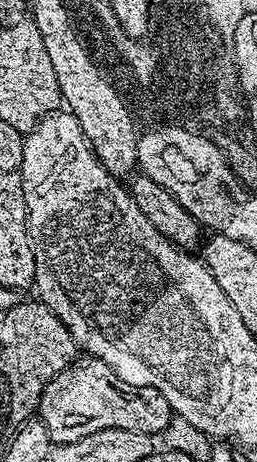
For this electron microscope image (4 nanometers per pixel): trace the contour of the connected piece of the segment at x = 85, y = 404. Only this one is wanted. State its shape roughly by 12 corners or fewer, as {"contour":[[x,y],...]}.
{"contour":[[73,360],[40,395],[53,445],[98,430],[153,438],[174,420],[153,388]]}

